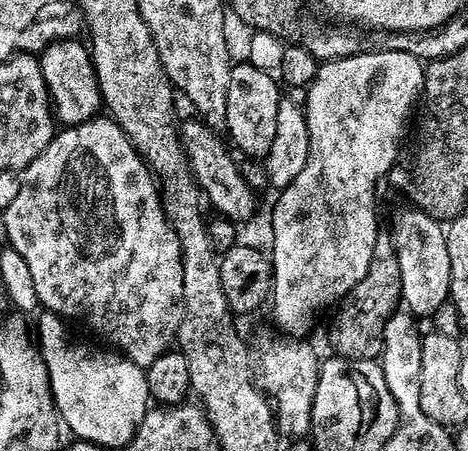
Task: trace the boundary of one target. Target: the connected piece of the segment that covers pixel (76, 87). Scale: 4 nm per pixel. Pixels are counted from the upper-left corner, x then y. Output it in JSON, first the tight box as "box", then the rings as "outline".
{"box":[37,38,103,127],"outline":[[[64,38],[61,42],[51,42],[37,55],[41,76],[45,76],[47,91],[51,97],[56,123],[64,127],[76,126],[96,117],[103,106],[95,69],[91,63],[91,52],[75,38]]]}

